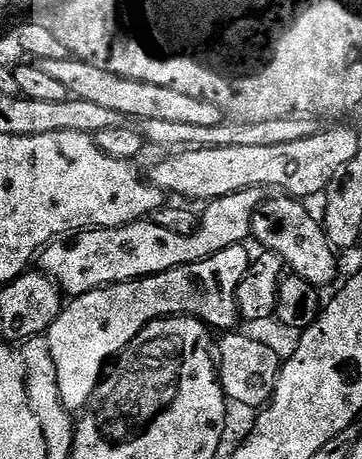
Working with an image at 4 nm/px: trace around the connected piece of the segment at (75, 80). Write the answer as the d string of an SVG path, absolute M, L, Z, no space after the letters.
M71 55L64 59L46 58L38 66L52 79L58 79L72 97L86 99L89 103L107 107L110 111L118 111L125 119L140 117L141 122L166 119L170 123L191 123L197 127L214 127L222 120L219 107L204 98L195 97L174 87L114 75L110 71L102 71L102 67L94 67Z

